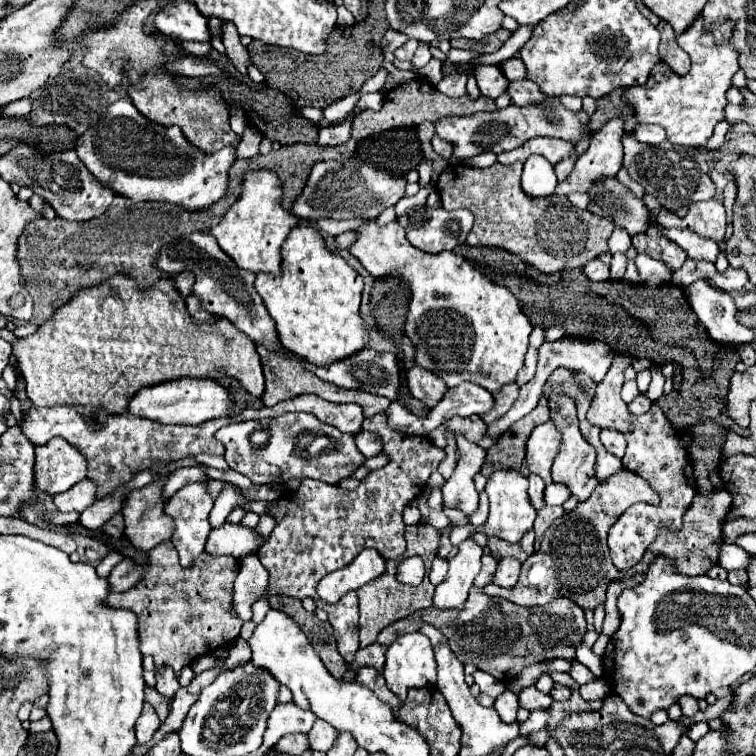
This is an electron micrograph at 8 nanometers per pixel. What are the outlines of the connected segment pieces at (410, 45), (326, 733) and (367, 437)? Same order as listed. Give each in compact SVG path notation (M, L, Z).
M408 39L408 41L406 41L402 47L398 47L398 49L394 51L394 55L396 55L396 59L406 59L406 61L410 61L410 59L414 57L416 47L418 47L418 41Z
M318 719L308 735L310 735L310 747L312 749L316 749L316 751L328 751L336 743L338 729L334 729L334 727L330 727L330 723Z
M360 431L354 435L354 443L358 447L358 451L364 455L364 457L374 457L382 451L382 441L378 441L378 437L370 431Z

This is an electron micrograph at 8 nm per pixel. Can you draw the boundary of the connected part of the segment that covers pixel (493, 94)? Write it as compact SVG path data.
M478 65L476 69L474 69L474 77L478 73L478 87L480 87L482 95L496 99L506 91L510 81L504 77L504 73L498 65Z

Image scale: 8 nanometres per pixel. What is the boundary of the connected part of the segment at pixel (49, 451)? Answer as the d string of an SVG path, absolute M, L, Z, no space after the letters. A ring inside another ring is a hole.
M54 437L46 445L36 447L34 481L36 489L58 495L86 477L86 457L64 437Z

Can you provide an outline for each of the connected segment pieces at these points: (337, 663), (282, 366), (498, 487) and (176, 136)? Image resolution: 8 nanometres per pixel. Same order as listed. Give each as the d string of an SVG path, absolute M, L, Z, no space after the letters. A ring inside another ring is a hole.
M282 595L282 597L276 597L276 599L270 597L270 607L280 609L286 615L290 615L302 627L302 631L306 633L314 651L320 655L326 669L336 679L344 679L344 673L348 671L348 665L336 649L336 639L334 639L334 633L332 633L332 625L328 621L320 621L314 613L308 613L302 607L300 599L288 597L288 595Z
M256 345L260 357L262 357L262 367L264 367L264 377L266 377L266 389L264 389L264 405L266 407L272 407L276 405L278 401L284 401L284 399L290 399L290 397L298 397L298 395L304 395L304 393L314 393L326 401L332 401L332 403L358 403L364 411L364 417L372 417L374 413L380 413L380 411L386 411L386 407L390 405L390 399L386 397L380 397L380 395L372 395L372 393L366 393L366 391L354 391L354 389L340 389L336 387L334 383L326 383L322 379L318 379L314 373L306 371L302 367L300 361L296 359L284 359L284 357L278 357L274 353L270 353L266 347L260 347Z
M498 471L494 473L488 483L486 483L486 493L490 497L490 517L482 527L472 525L457 526L450 531L450 541L453 546L459 546L474 531L482 532L488 537L500 537L504 541L516 543L522 539L526 531L532 529L534 519L536 519L536 509L528 497L528 479L520 475L518 471Z
M128 97L110 105L106 119L76 141L76 151L98 181L114 193L126 195L134 203L170 201L190 211L208 207L226 193L228 169L236 159L230 147L210 155L198 151L178 127L162 127L148 121Z

